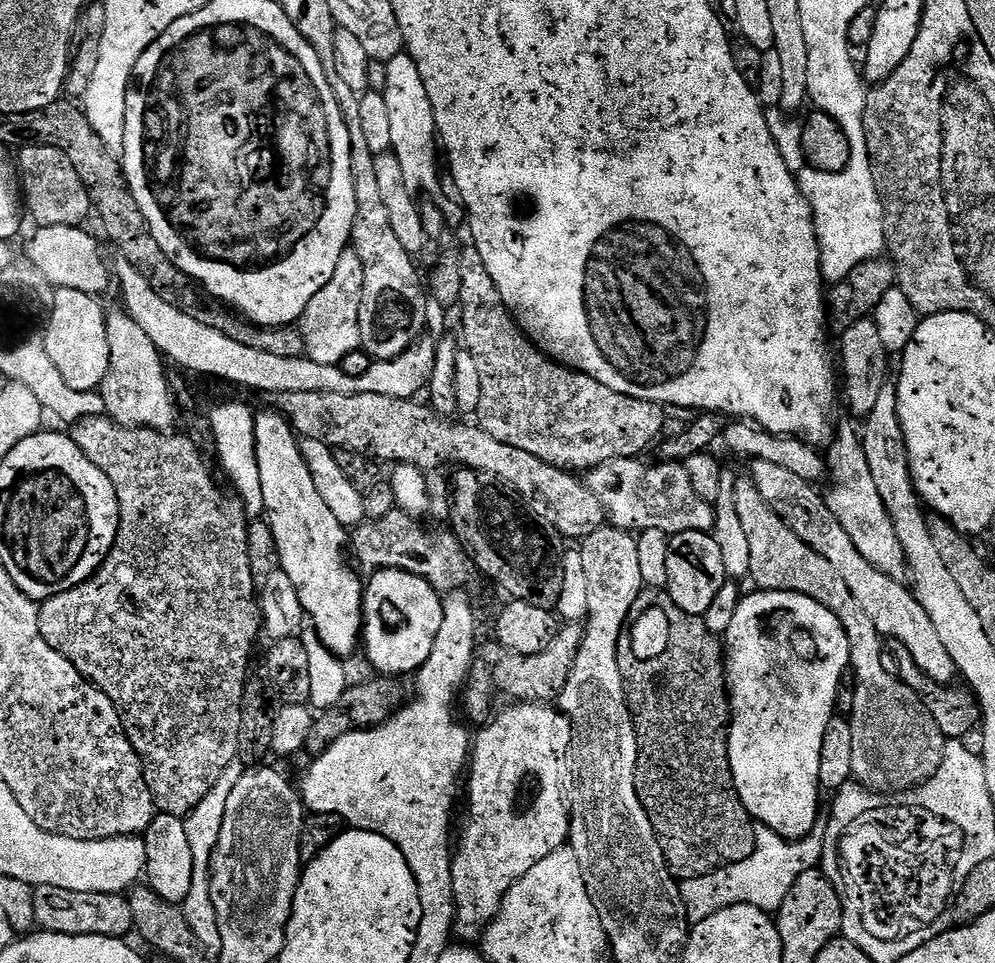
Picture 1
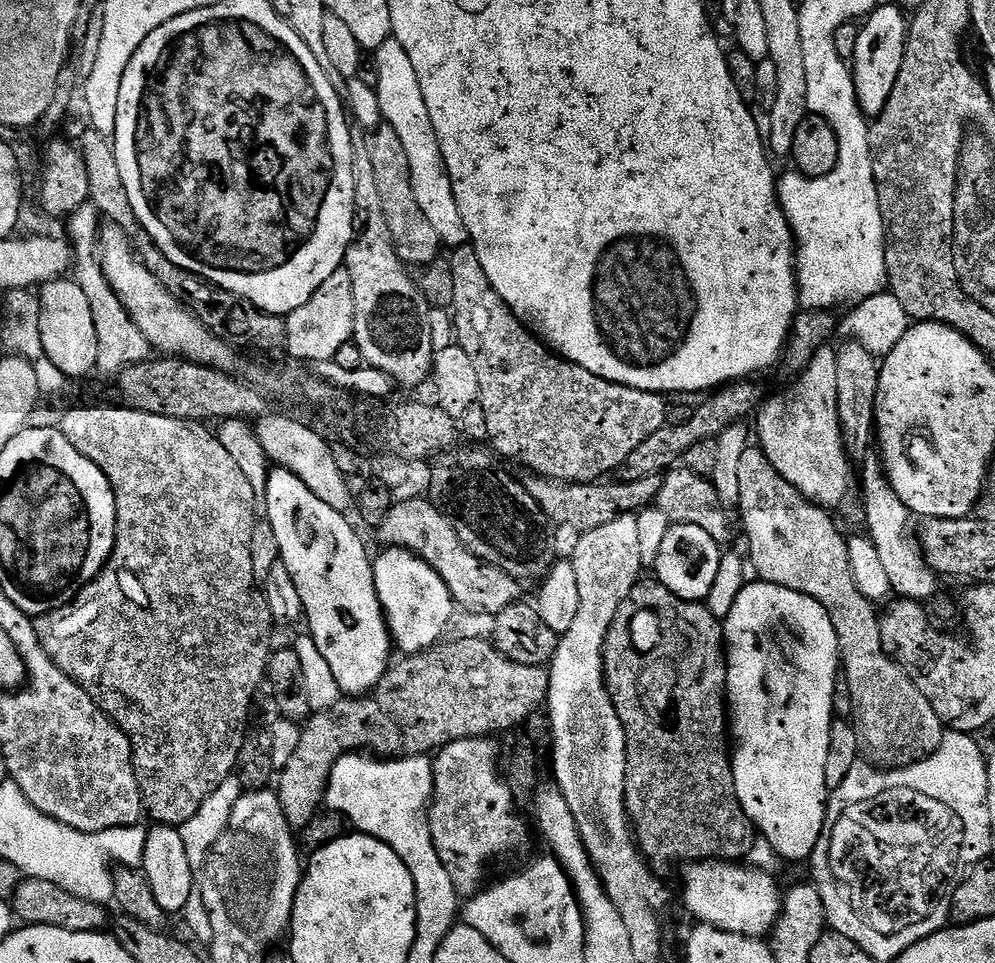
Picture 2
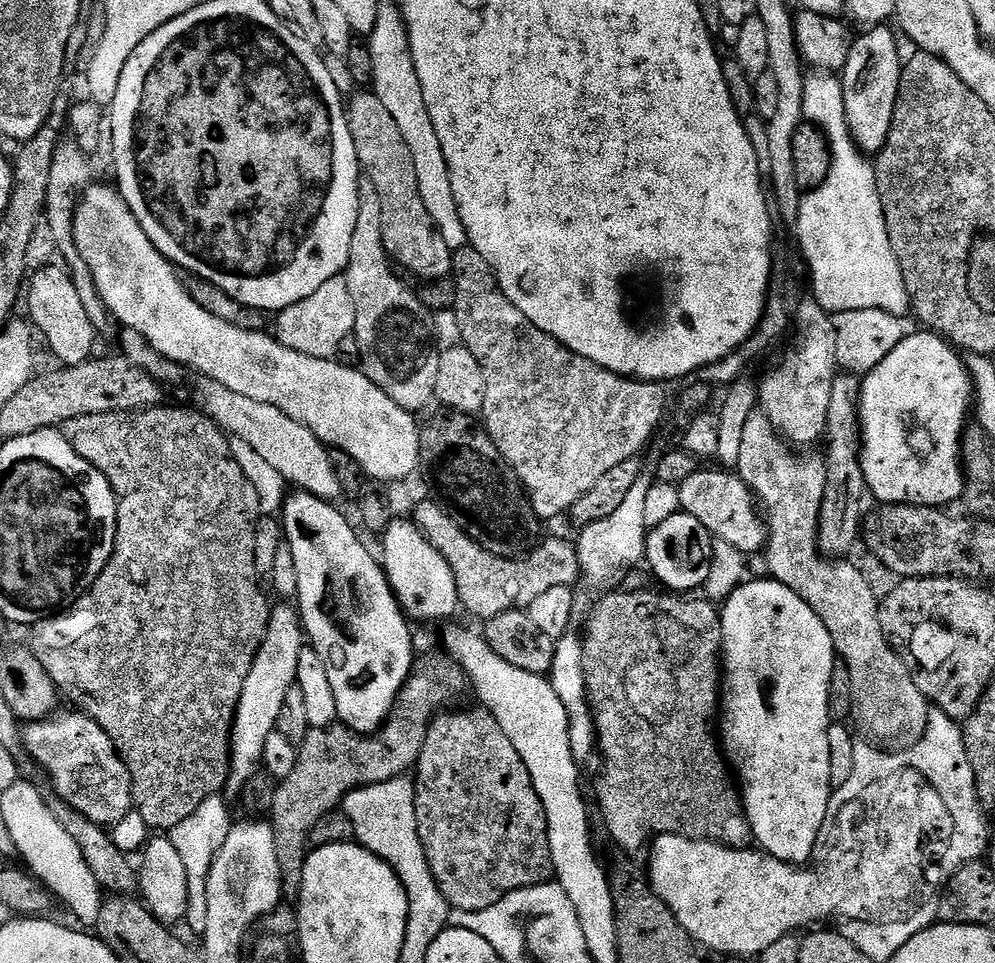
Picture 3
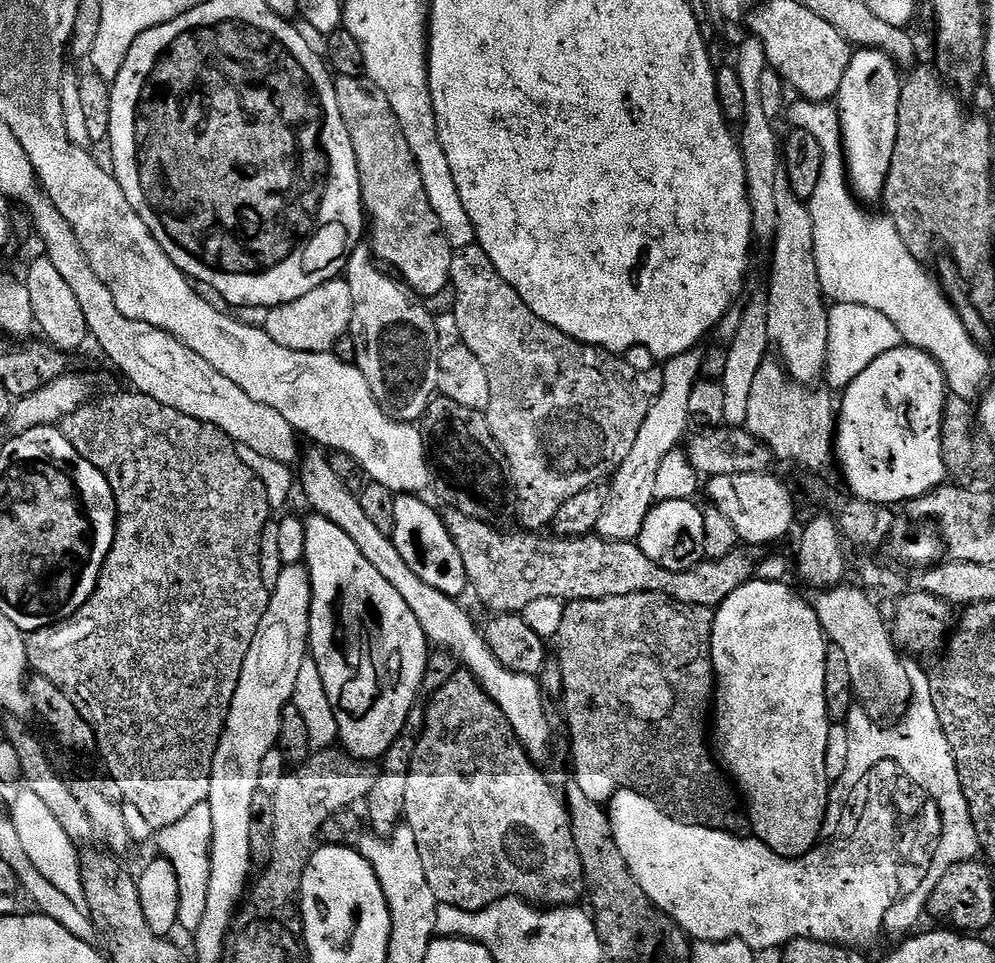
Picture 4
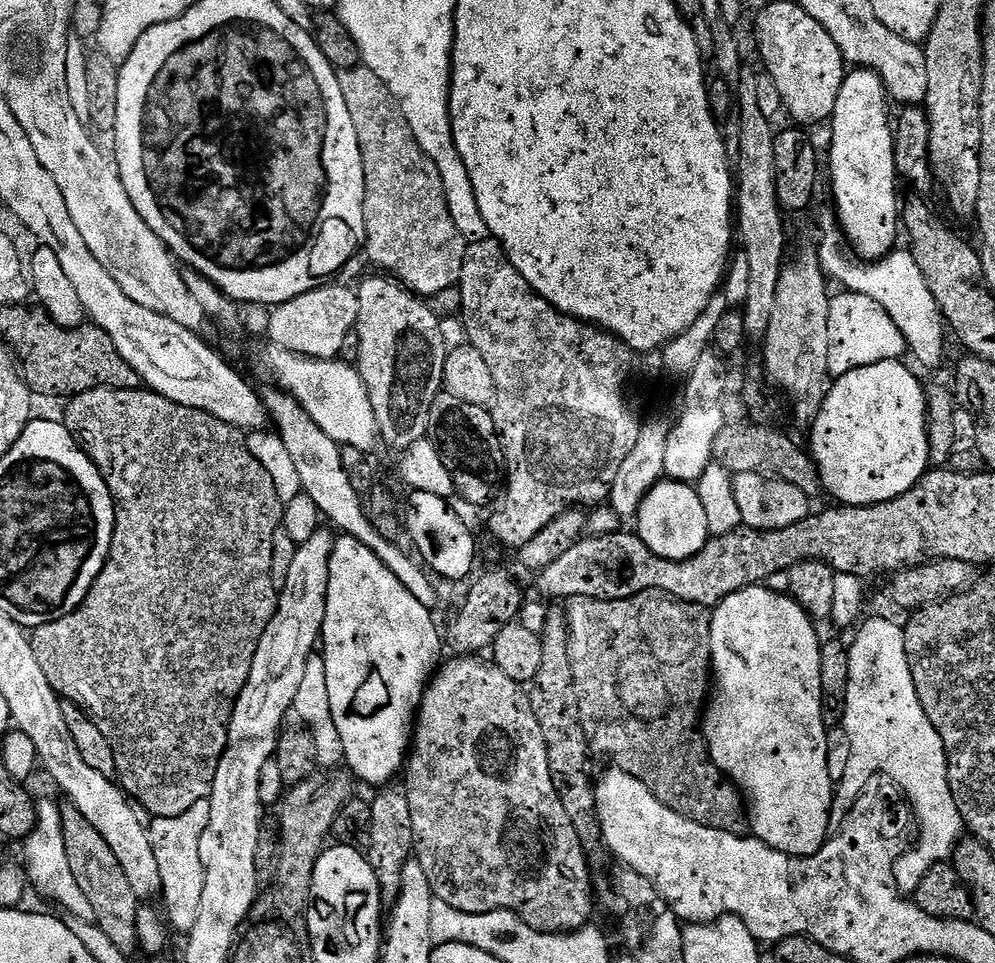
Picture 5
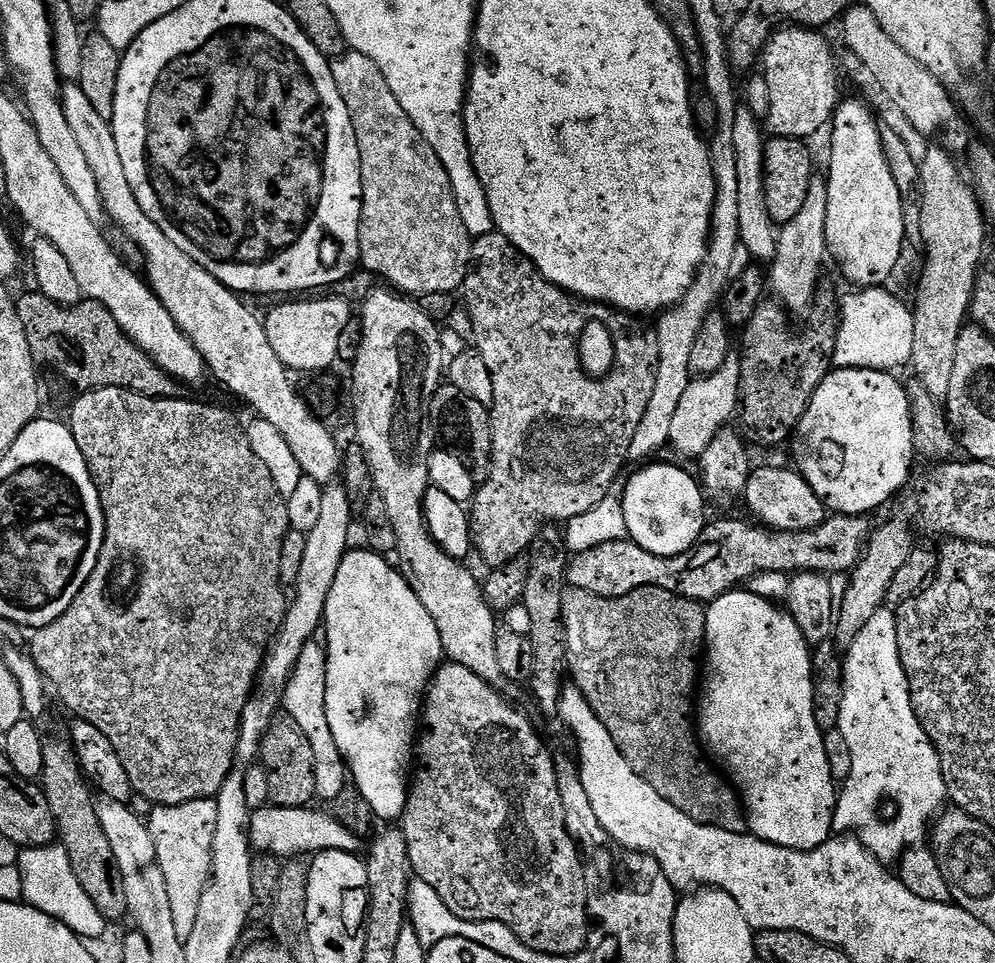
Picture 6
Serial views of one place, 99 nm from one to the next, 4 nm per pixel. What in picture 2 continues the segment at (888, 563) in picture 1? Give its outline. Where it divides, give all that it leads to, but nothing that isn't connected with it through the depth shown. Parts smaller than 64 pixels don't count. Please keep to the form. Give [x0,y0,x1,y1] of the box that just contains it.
[754,346,852,510]

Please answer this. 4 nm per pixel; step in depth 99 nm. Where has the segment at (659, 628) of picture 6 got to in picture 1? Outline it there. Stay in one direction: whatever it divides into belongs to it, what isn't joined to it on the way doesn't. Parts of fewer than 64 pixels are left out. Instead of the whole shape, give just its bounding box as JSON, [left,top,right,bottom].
[618,590,756,882]

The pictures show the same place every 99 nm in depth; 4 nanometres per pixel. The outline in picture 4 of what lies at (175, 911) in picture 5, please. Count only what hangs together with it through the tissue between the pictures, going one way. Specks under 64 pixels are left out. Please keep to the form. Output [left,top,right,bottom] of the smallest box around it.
[159,803,213,934]

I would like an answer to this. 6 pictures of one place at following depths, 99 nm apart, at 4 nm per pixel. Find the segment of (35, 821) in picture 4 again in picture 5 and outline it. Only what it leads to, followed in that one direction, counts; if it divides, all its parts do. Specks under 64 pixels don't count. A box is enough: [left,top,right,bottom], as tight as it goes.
[23,800,94,921]

